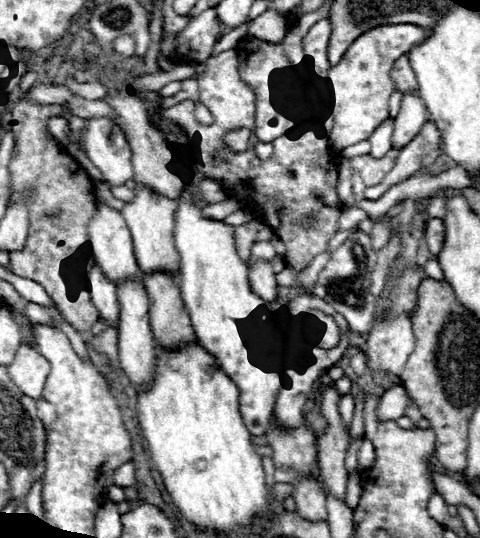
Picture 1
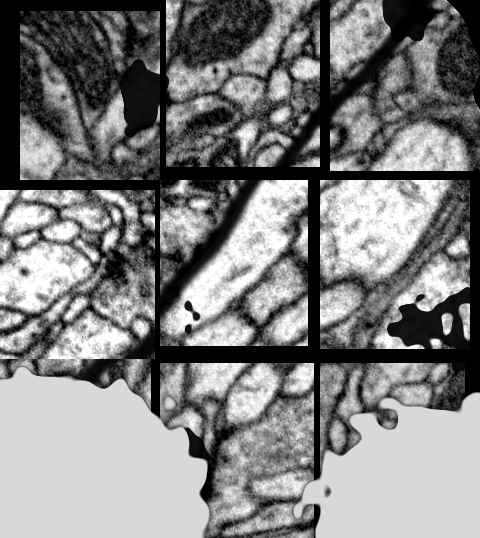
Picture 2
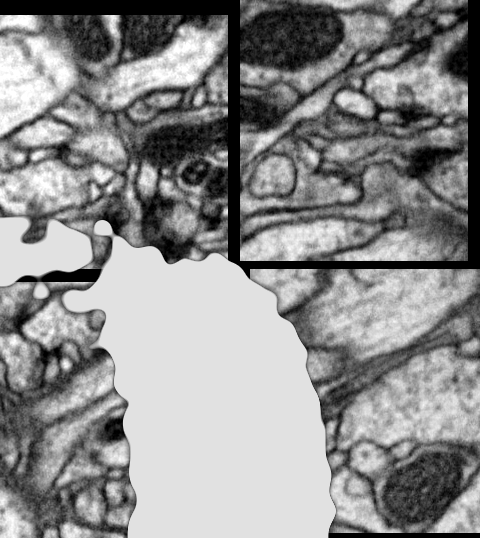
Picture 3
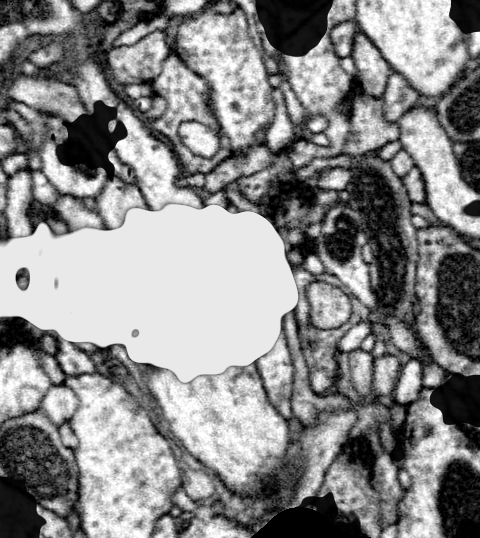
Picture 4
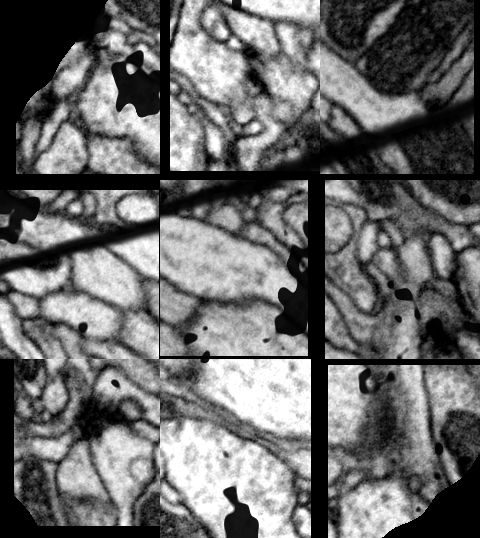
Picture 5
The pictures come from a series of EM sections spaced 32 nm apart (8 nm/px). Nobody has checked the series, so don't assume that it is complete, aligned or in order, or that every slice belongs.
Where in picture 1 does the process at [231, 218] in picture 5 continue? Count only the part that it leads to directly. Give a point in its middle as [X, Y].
[262, 280]

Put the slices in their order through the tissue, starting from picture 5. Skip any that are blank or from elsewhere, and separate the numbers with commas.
5, 4, 3, 2, 1

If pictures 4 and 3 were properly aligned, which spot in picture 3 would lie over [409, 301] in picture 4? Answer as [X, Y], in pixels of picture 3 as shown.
[275, 96]

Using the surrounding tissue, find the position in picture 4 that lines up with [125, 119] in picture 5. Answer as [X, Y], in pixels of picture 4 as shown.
[211, 63]

